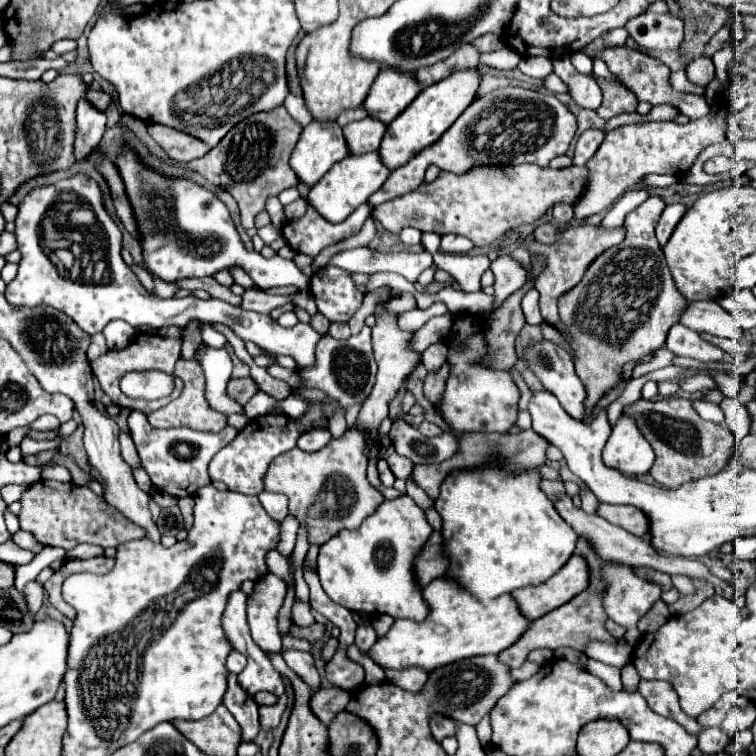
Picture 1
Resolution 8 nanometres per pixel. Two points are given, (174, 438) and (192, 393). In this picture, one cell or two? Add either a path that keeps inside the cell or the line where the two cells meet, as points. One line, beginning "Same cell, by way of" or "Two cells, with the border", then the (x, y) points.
Two cells, with the border (182, 427), (189, 428)

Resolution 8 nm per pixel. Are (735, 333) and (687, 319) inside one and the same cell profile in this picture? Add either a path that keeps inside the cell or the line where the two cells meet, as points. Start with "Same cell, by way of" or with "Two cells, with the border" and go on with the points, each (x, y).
Same cell, by way of (711, 321)

